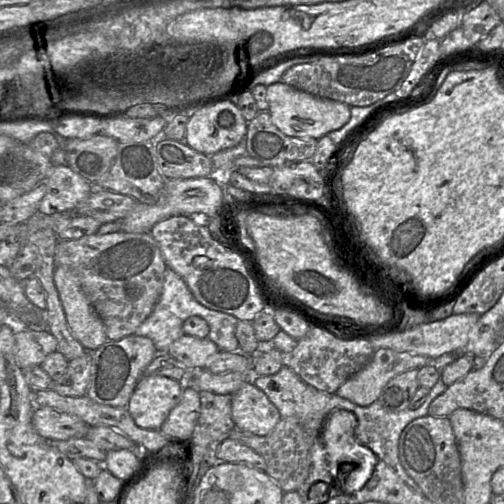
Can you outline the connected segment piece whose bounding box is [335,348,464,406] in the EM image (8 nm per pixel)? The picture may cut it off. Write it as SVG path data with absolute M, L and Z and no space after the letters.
M379 348L376 349L371 360L360 371L348 378L335 393L360 406L369 406L378 400L384 386L398 374L411 369L419 369L425 365L434 365L441 370L462 354L464 353L445 353L438 358L431 358L409 352L396 352L389 348Z

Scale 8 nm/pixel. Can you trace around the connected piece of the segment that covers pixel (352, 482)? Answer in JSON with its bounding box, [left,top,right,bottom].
[322,409,376,492]

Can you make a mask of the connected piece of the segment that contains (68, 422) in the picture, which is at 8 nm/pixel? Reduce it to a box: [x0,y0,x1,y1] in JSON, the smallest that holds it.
[32,406,90,442]

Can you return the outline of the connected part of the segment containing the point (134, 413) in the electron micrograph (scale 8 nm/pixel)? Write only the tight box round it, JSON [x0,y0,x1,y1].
[126,375,182,430]

